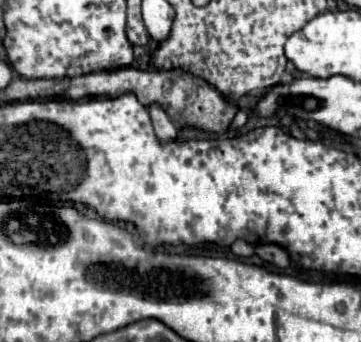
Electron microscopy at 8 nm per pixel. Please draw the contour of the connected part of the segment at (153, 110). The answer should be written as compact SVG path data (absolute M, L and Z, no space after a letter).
M152 103L152 105L148 107L148 113L150 113L150 117L152 117L152 125L154 125L154 131L156 131L156 135L160 137L160 141L168 141L168 139L176 139L176 137L178 137L176 127L172 125L170 117L166 115L166 111L164 111L160 105Z

